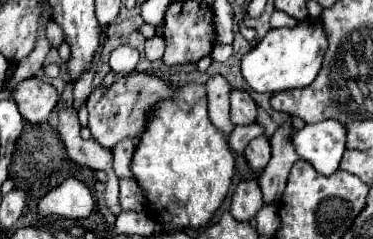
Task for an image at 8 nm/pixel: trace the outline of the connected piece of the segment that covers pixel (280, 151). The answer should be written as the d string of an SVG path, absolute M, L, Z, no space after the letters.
M290 123L282 125L274 137L272 137L272 159L270 163L264 167L262 175L258 177L262 195L264 195L264 203L278 203L284 189L286 189L286 181L288 181L288 173L292 169L292 165L298 161L298 155L292 147L292 143L288 143L286 133L292 131Z

